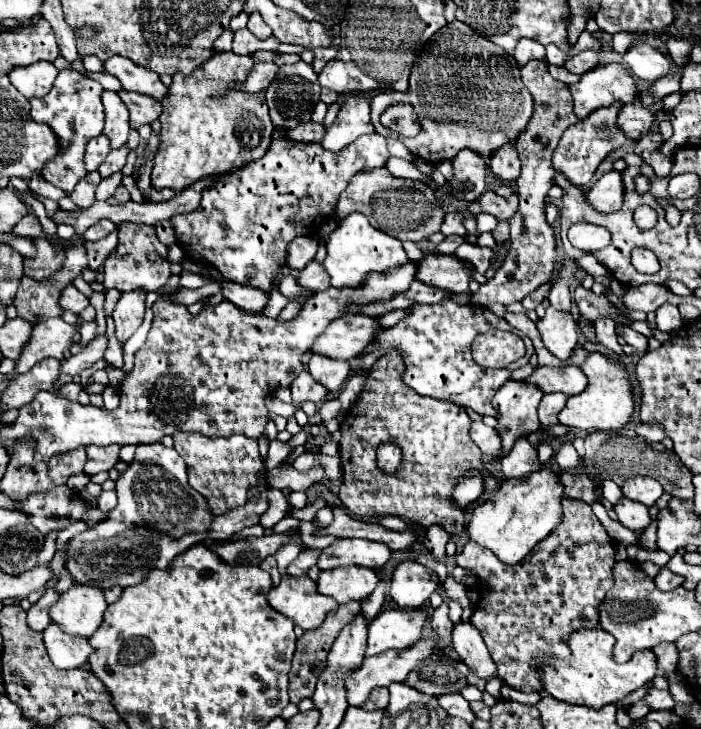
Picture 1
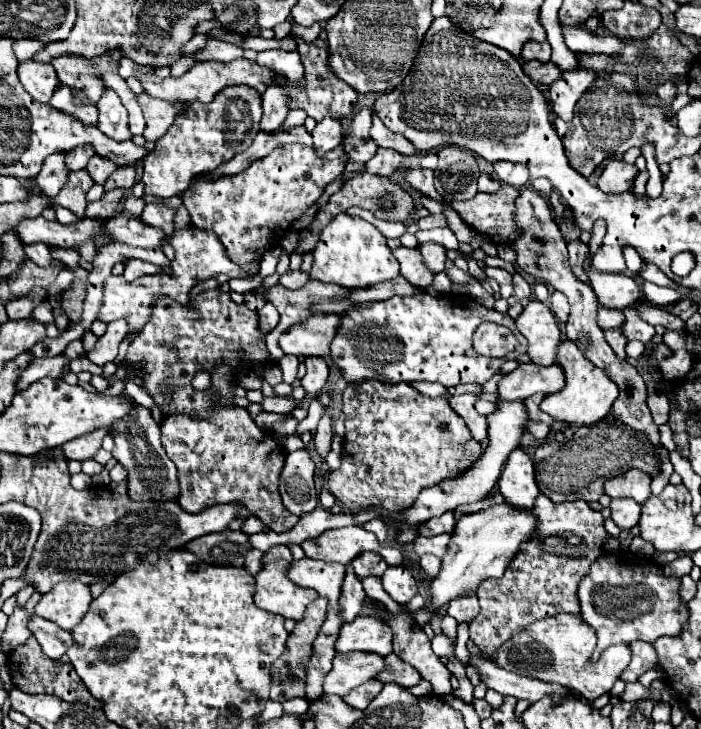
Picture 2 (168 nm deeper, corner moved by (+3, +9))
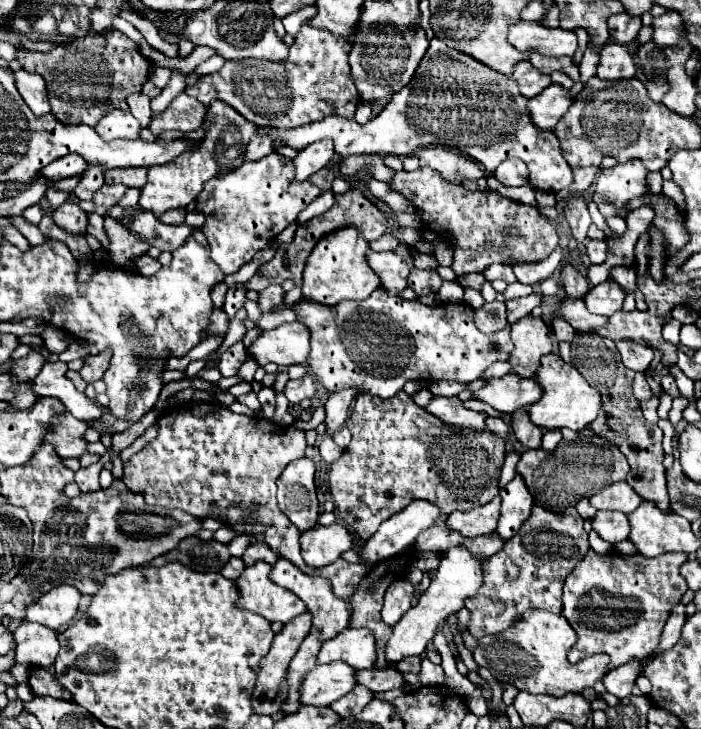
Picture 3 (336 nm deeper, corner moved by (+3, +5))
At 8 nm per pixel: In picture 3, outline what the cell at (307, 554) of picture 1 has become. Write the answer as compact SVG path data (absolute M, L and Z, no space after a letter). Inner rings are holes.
M256 539L250 541L250 547L242 555L242 561L246 565L254 565L256 561L266 561L266 563L274 565L276 559L278 559L278 555L272 549L266 549L266 545L262 541L256 541Z

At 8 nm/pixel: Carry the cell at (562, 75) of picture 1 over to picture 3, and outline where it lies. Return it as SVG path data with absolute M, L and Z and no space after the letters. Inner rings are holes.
M520 61L520 63L514 67L512 77L514 77L514 81L516 81L518 87L520 87L520 95L526 97L526 99L536 97L542 89L546 89L546 87L550 85L550 75L540 73L540 71L534 69L528 61Z

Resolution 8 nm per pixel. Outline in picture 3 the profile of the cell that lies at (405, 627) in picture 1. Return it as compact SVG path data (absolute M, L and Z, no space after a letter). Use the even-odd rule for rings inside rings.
M344 629L334 639L328 639L322 645L316 661L318 663L332 663L344 661L354 669L372 669L376 657L374 637L368 629Z

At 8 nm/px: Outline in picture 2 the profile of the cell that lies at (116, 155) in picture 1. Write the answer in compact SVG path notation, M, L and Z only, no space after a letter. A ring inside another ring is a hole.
M94 155L90 161L88 161L88 167L86 171L90 173L90 177L94 179L94 183L104 183L114 171L118 169L118 165L114 161L110 161L108 157L102 157L102 155Z

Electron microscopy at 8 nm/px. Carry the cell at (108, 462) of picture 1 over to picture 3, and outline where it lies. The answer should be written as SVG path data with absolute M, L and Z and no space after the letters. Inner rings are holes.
M66 411L50 421L50 429L48 429L44 441L50 443L62 459L80 457L82 453L86 453L86 445L88 445L84 441L86 429L88 429L88 423L72 417Z

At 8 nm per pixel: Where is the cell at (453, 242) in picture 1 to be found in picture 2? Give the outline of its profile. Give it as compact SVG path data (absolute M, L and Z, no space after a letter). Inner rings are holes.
M428 241L428 243L422 243L420 249L422 249L426 265L430 265L430 269L434 269L434 273L444 271L444 263L446 263L446 247L444 245Z

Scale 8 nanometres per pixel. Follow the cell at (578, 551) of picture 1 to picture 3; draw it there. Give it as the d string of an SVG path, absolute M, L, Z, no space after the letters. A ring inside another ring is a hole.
M534 505L532 515L520 531L504 543L502 553L482 561L484 581L474 597L468 597L464 607L470 611L472 619L468 621L468 631L480 639L502 631L506 625L512 625L526 609L544 609L552 613L562 613L562 581L574 565L588 553L588 535L584 531L584 519L574 507L564 513L552 513ZM538 549L538 557L528 551Z

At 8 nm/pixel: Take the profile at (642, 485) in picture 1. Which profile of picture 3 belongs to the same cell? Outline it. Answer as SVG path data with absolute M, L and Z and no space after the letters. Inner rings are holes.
M626 481L612 483L590 497L590 505L594 509L620 511L620 513L632 513L640 503L642 499L634 493L634 489L630 489L630 485L626 485Z

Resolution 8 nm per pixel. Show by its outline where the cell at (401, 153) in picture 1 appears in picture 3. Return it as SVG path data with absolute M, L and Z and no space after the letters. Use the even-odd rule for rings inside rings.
M322 139L322 141L310 143L304 151L300 151L292 159L294 167L296 167L296 179L306 181L310 175L314 175L322 167L330 165L332 159L334 159L334 147L330 145L330 141Z

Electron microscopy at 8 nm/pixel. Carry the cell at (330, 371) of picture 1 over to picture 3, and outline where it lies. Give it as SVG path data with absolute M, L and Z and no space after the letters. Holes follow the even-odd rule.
M310 375L298 379L298 381L288 381L288 385L284 387L284 395L288 397L288 401L292 405L298 405L302 399L314 397L316 387L314 387L314 379Z

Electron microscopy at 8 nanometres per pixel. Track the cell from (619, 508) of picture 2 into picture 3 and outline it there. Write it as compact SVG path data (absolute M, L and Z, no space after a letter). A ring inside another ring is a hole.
M598 511L592 519L592 529L608 543L620 543L628 539L630 525L626 521L626 515L614 513L614 511Z

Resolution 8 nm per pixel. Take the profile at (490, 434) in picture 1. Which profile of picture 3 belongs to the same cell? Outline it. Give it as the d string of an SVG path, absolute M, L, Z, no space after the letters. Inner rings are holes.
M432 397L432 401L424 407L430 415L442 419L448 425L464 425L464 427L474 427L482 429L484 427L484 413L468 411L460 399L456 397Z

